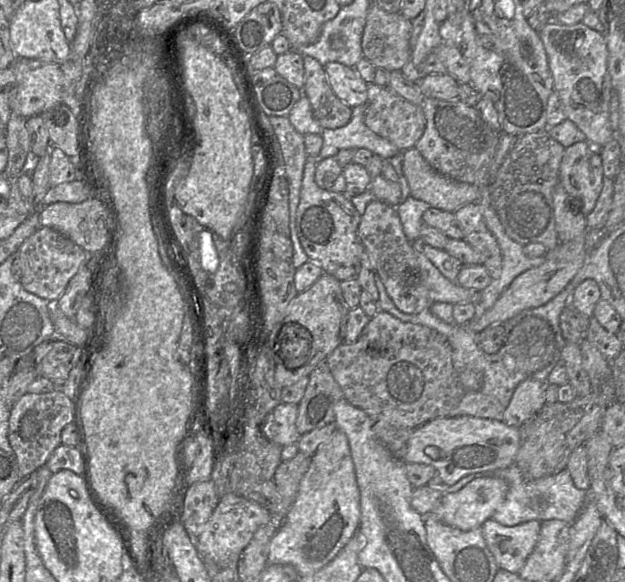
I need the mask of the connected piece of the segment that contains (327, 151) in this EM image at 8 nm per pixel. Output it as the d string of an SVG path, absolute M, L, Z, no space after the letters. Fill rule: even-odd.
M369 84L367 101L352 108L349 123L337 129L322 131L323 144L319 155L315 157L317 163L325 158L336 156L344 149L367 149L386 160L401 152L394 144L375 134L365 124L365 111L382 88L376 84Z

